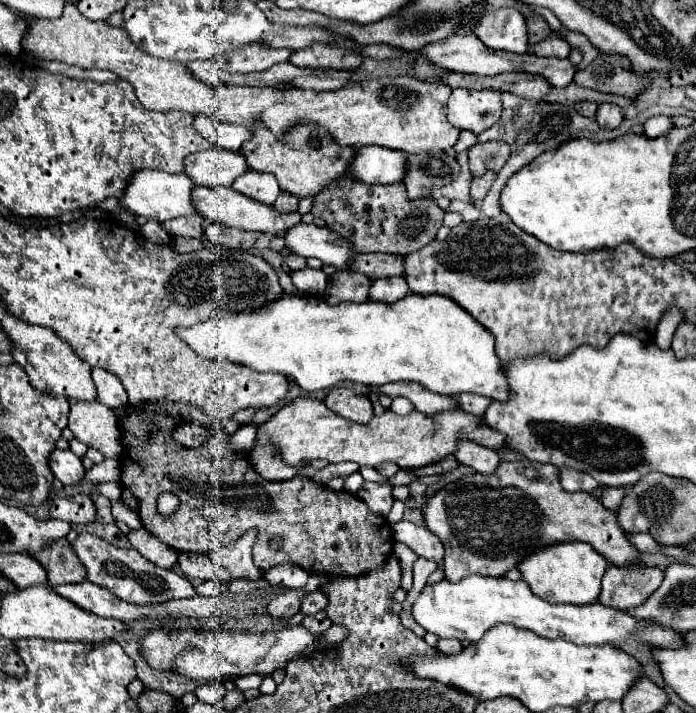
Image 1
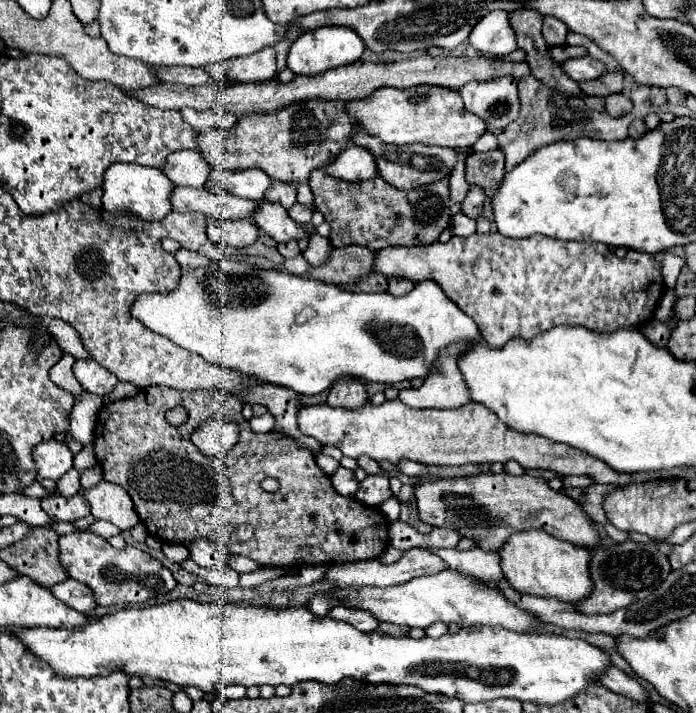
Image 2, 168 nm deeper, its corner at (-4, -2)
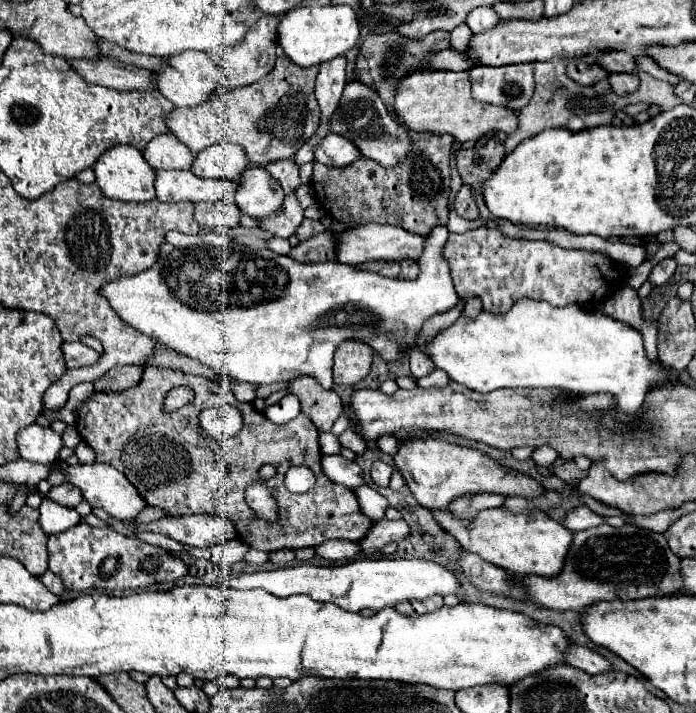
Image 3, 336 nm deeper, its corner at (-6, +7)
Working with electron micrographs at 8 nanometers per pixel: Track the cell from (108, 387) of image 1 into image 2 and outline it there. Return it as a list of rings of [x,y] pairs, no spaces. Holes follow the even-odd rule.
[[[91,358],[87,360],[75,360],[73,364],[73,374],[75,378],[83,384],[83,388],[91,394],[97,394],[97,396],[107,396],[113,392],[115,384],[119,382],[109,370],[101,368],[97,362],[93,362]]]

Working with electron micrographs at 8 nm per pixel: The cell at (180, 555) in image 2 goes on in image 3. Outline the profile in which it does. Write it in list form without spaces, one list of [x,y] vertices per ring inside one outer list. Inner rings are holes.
[[[241,539],[223,541],[215,547],[207,547],[207,549],[189,549],[191,557],[201,557],[201,559],[207,559],[207,561],[223,565],[223,567],[231,567],[233,563],[241,561],[245,553],[247,553],[247,549],[243,547]]]

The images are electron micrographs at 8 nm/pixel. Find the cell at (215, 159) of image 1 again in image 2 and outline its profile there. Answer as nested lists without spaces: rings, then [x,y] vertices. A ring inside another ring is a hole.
[[[181,150],[169,156],[163,172],[175,182],[175,186],[203,188],[209,180],[211,166],[197,150]]]

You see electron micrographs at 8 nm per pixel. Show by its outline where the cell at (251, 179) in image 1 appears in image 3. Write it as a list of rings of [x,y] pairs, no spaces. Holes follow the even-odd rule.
[[[221,143],[199,151],[193,159],[191,173],[197,177],[237,181],[249,165],[251,163],[247,163],[241,147],[235,147],[233,143]]]

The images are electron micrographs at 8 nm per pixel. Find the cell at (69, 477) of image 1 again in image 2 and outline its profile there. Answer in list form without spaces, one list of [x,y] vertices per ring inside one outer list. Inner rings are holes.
[[[51,440],[51,442],[39,444],[33,456],[37,462],[39,478],[59,480],[63,474],[67,474],[73,468],[73,456],[75,454],[67,448],[67,444]]]

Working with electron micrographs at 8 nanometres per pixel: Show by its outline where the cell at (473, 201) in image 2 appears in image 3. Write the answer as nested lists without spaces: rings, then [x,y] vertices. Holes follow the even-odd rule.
[[[463,185],[461,189],[459,189],[459,193],[457,193],[457,197],[455,197],[455,211],[461,215],[461,217],[465,217],[465,219],[477,219],[479,217],[479,211],[477,211],[477,205],[475,205],[475,199],[473,199],[473,191],[471,191],[471,187],[467,187],[467,185]]]

